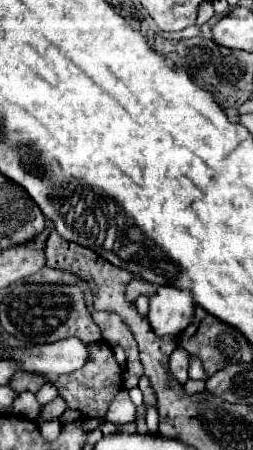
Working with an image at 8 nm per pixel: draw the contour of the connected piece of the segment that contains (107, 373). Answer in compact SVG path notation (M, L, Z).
M92 342L88 344L88 362L72 372L72 374L64 374L60 376L54 386L58 390L58 396L64 398L64 402L68 404L68 408L80 410L84 416L104 416L108 412L108 406L112 402L112 398L120 392L122 388L122 370L114 358L112 348L106 342Z

